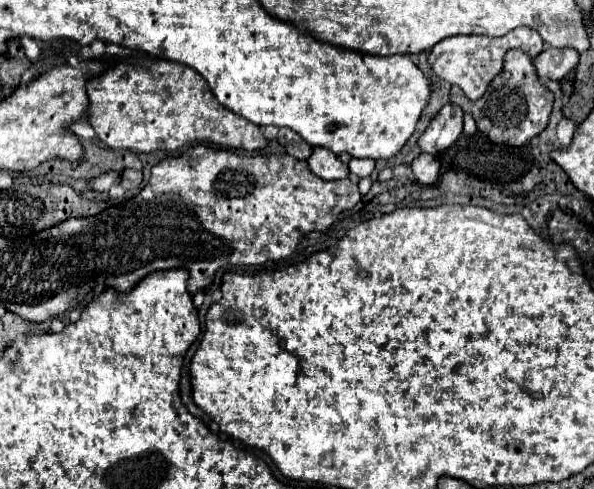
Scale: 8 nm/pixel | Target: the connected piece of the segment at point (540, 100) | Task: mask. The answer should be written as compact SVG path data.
M508 50L504 56L504 68L490 84L484 98L472 102L464 96L464 92L456 86L452 86L450 102L460 104L464 112L470 112L476 120L476 126L480 132L484 132L494 144L508 144L508 146L522 146L530 142L534 136L538 136L550 118L554 94L542 86L542 82L536 78L532 58L528 58L522 50Z

